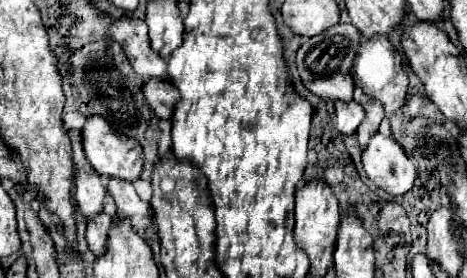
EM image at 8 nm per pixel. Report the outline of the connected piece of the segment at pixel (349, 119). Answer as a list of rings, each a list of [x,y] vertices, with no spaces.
[[[336,102],[336,128],[342,134],[354,134],[364,120],[364,108],[358,102]]]

